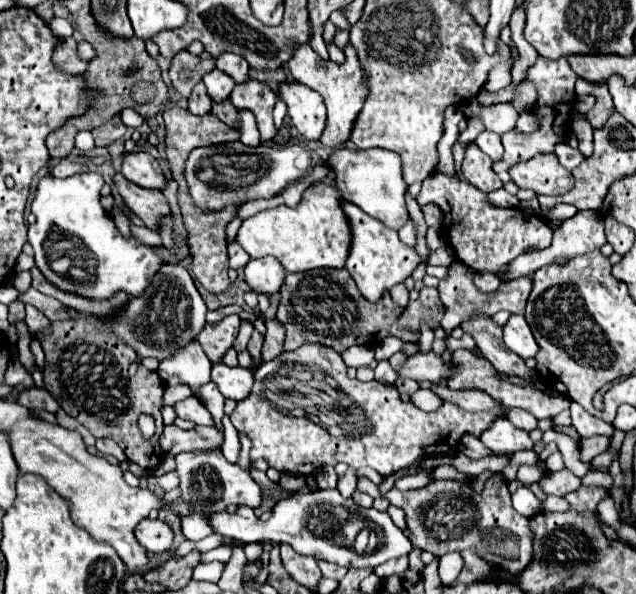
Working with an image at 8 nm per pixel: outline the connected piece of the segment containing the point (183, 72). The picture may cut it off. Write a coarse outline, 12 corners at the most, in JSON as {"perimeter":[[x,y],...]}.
{"perimeter":[[180,50],[170,64],[172,86],[188,98],[214,62]]}

